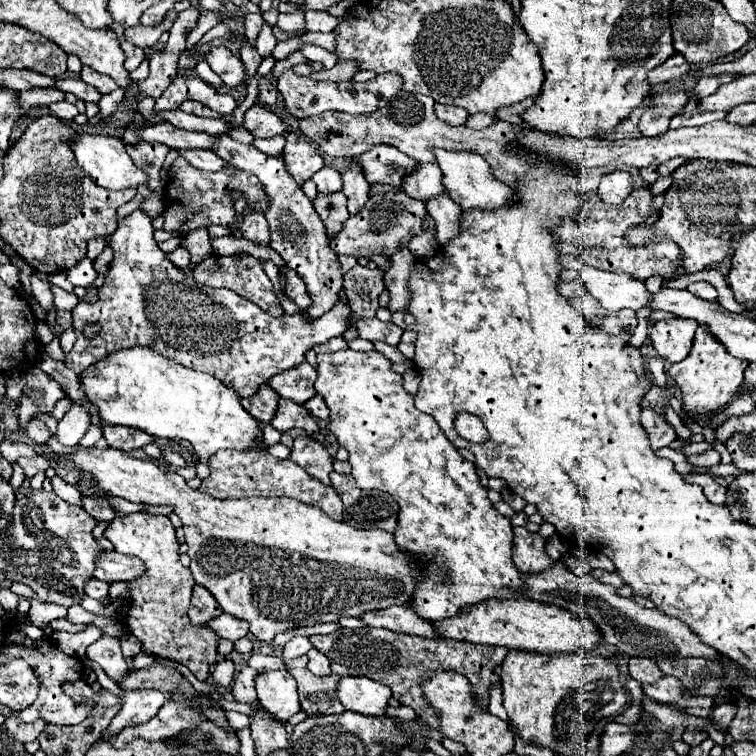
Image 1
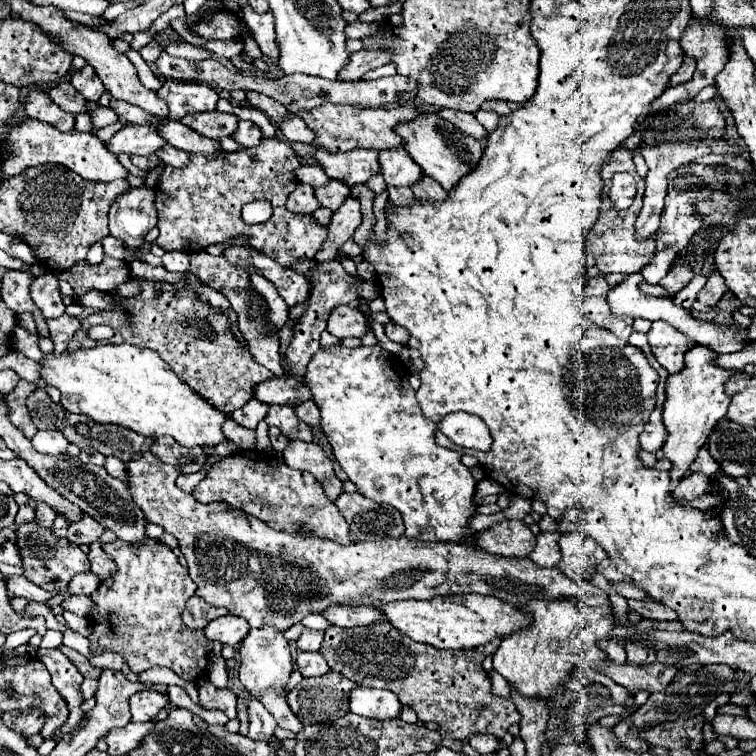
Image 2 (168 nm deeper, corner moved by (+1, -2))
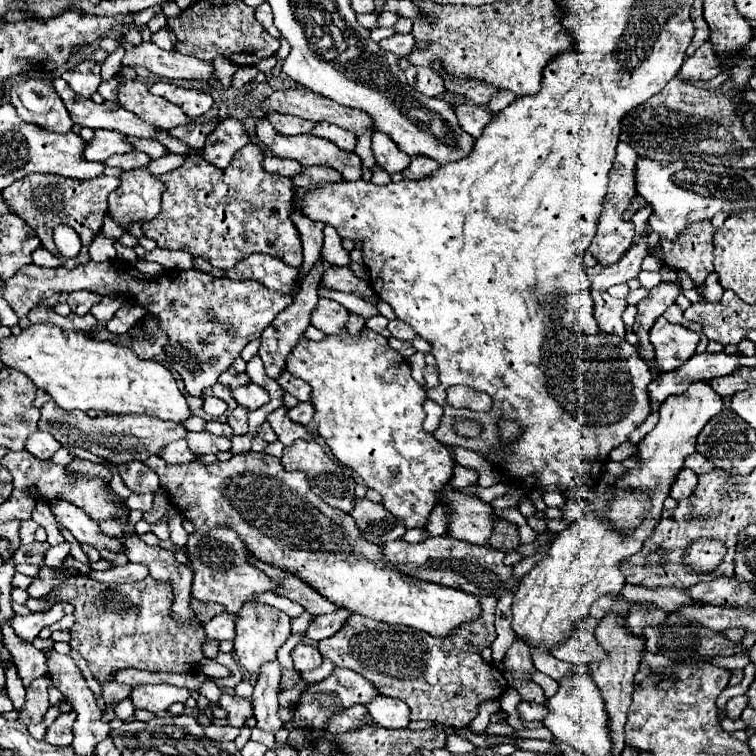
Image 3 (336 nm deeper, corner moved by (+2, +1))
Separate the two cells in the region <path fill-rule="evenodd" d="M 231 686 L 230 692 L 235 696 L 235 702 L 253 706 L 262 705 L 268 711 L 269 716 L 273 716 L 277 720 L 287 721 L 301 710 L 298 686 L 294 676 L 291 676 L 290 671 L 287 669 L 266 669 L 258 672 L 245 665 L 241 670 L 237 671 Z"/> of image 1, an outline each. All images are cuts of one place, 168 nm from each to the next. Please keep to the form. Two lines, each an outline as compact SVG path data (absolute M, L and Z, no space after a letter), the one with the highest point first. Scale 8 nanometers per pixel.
M245 665L237 671L230 692L235 696L235 702L257 706L258 697L254 685L254 678L258 671Z
M261 670L254 678L258 704L262 705L269 716L287 721L301 710L298 686L290 671Z

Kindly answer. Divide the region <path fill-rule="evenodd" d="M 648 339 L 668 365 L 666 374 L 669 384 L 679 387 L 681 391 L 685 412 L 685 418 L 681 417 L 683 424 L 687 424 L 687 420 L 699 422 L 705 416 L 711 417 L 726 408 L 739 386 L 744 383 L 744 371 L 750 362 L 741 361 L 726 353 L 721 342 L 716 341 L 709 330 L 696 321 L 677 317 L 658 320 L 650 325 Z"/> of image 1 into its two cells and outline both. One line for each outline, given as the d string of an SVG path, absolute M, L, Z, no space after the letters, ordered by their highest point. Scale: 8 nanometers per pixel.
M677 317L658 320L650 325L648 339L667 365L676 364L689 355L697 327L698 322Z
M698 325L687 358L676 364L668 364L666 369L669 384L679 387L683 397L682 408L685 412L685 418L681 417L683 424L687 424L687 420L699 422L705 416L711 417L726 408L739 390L739 386L744 383L744 371L749 363L726 353L721 342L716 341L709 330Z

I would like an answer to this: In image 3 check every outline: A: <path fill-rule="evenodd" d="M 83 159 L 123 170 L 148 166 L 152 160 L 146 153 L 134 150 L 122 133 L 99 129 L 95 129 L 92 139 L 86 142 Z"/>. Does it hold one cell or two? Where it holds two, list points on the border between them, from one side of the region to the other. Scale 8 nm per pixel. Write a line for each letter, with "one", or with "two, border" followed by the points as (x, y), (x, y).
A: two, border (134, 150), (126, 153), (115, 153), (104, 162)

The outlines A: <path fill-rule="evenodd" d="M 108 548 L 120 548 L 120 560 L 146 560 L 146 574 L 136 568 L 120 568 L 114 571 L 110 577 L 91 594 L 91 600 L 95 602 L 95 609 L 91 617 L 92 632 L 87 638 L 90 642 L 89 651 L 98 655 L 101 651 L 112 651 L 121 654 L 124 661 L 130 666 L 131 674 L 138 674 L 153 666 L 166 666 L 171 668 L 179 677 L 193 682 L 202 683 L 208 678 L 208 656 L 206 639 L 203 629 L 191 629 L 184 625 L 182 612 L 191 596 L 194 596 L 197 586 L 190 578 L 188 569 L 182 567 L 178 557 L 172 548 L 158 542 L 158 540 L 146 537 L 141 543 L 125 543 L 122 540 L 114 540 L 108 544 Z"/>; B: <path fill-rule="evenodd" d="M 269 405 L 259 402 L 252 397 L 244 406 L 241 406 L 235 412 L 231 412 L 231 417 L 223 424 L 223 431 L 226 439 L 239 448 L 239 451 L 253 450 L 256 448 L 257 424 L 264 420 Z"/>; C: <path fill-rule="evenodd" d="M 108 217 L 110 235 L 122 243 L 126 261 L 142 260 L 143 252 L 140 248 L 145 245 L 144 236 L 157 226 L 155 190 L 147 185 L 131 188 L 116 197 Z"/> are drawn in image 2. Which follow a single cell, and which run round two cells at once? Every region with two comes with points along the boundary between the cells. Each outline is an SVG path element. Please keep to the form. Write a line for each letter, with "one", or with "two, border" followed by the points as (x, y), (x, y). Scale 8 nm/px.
A: one
B: two, border (231, 416), (241, 426), (254, 429)
C: one

